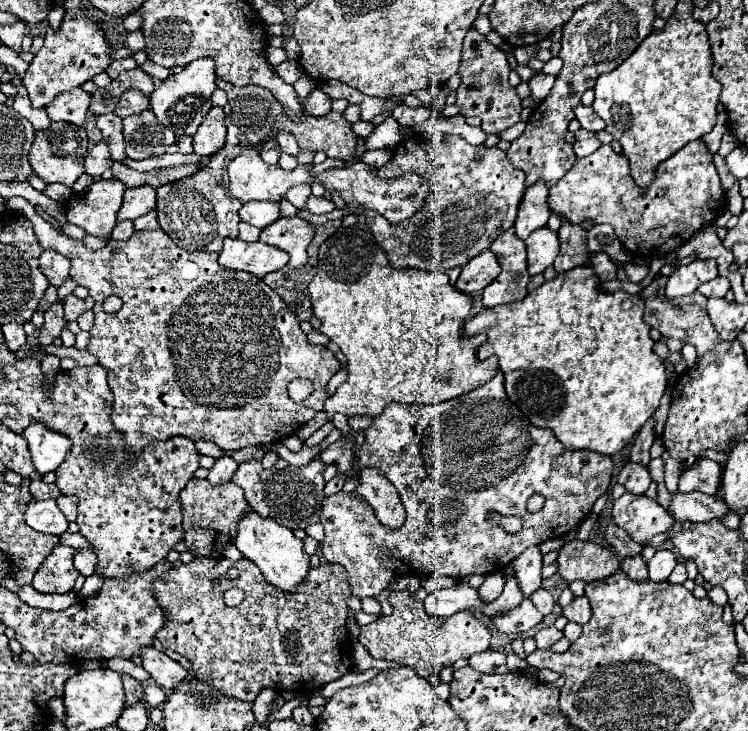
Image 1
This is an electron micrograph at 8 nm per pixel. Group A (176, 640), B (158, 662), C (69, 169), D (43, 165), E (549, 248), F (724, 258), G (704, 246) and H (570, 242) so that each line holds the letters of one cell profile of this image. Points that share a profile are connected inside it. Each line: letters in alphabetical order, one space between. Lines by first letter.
A
B
C D
E
F G
H

